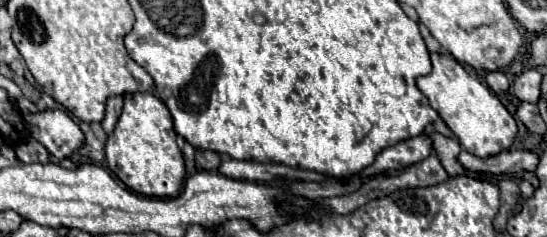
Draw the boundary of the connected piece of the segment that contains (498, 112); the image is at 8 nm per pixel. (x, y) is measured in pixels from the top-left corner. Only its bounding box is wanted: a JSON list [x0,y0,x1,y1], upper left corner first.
[417,52,517,156]

